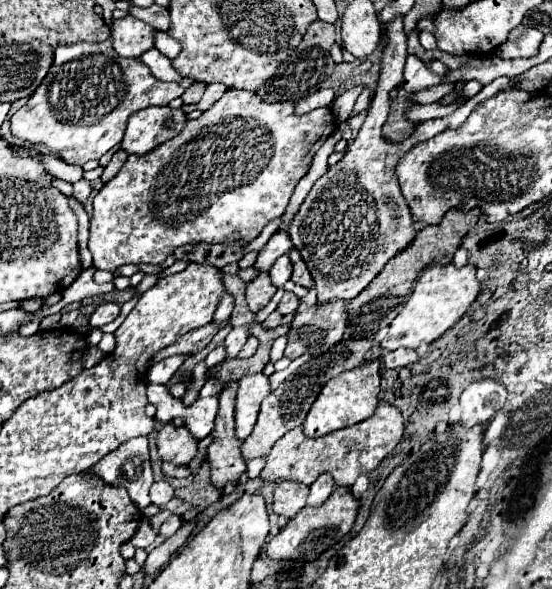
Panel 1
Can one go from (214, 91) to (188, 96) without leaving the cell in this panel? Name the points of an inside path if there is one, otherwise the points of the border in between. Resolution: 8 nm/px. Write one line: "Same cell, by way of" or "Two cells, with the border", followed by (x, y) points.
Two cells, with the border (196, 105), (197, 103), (199, 103), (199, 101), (201, 101), (202, 96), (204, 95), (206, 84)

